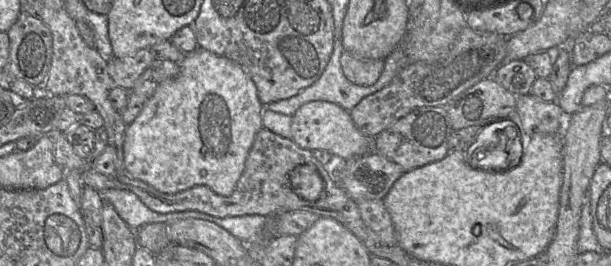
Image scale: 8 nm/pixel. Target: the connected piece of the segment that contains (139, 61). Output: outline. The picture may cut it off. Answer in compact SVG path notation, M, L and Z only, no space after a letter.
M141 49L131 56L108 60L108 73L114 86L131 91L140 75L156 60L151 49Z

